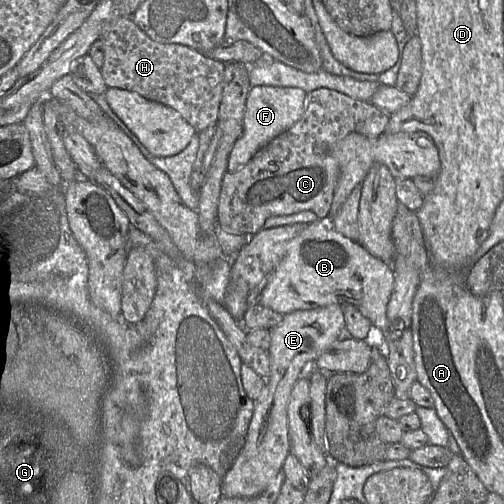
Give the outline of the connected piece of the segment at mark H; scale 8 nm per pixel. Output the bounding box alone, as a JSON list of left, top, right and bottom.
[101,17,226,134]

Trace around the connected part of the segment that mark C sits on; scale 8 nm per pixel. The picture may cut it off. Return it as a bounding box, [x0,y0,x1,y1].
[218,88,390,235]

